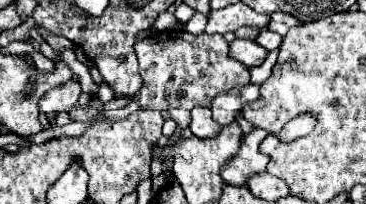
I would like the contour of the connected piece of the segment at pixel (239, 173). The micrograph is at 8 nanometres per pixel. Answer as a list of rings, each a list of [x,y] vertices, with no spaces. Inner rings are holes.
[[[257,127],[251,133],[243,135],[241,147],[239,147],[237,155],[223,165],[221,177],[227,183],[231,183],[231,185],[245,185],[245,181],[253,173],[265,171],[265,167],[269,163],[269,157],[259,153],[259,143],[263,141],[263,137],[265,137],[265,131],[257,129]]]

